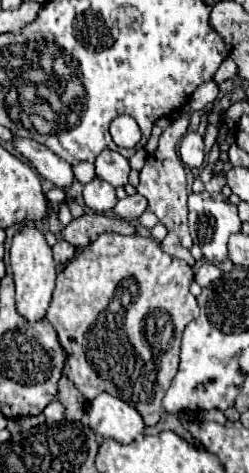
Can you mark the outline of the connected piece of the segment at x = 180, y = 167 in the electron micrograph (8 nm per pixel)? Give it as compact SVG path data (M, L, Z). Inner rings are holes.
M186 104L180 108L180 118L172 120L170 126L160 134L158 140L158 148L154 154L150 154L146 158L144 168L140 170L140 184L136 186L136 192L140 196L144 196L148 200L148 210L156 214L156 218L180 238L180 244L190 250L192 248L192 238L190 238L190 230L188 230L188 222L186 222L186 198L188 198L188 190L186 190L186 170L184 164L176 152L176 146L180 142L180 138L188 132L188 124L190 124L190 112L192 108Z

